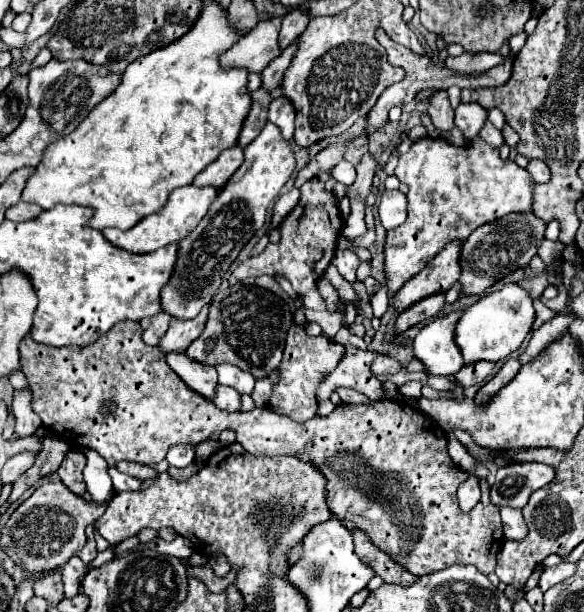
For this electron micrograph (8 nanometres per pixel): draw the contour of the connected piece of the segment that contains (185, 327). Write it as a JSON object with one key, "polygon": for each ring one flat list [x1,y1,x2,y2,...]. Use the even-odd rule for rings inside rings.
{"polygon":[[208,306,202,310,202,314,198,314,192,320,186,320,186,322,178,322,176,318,170,320,170,328,162,336,158,350,164,352,164,354,184,352,190,346,190,342,194,342,202,334,204,324,206,324,206,310,208,310]]}

